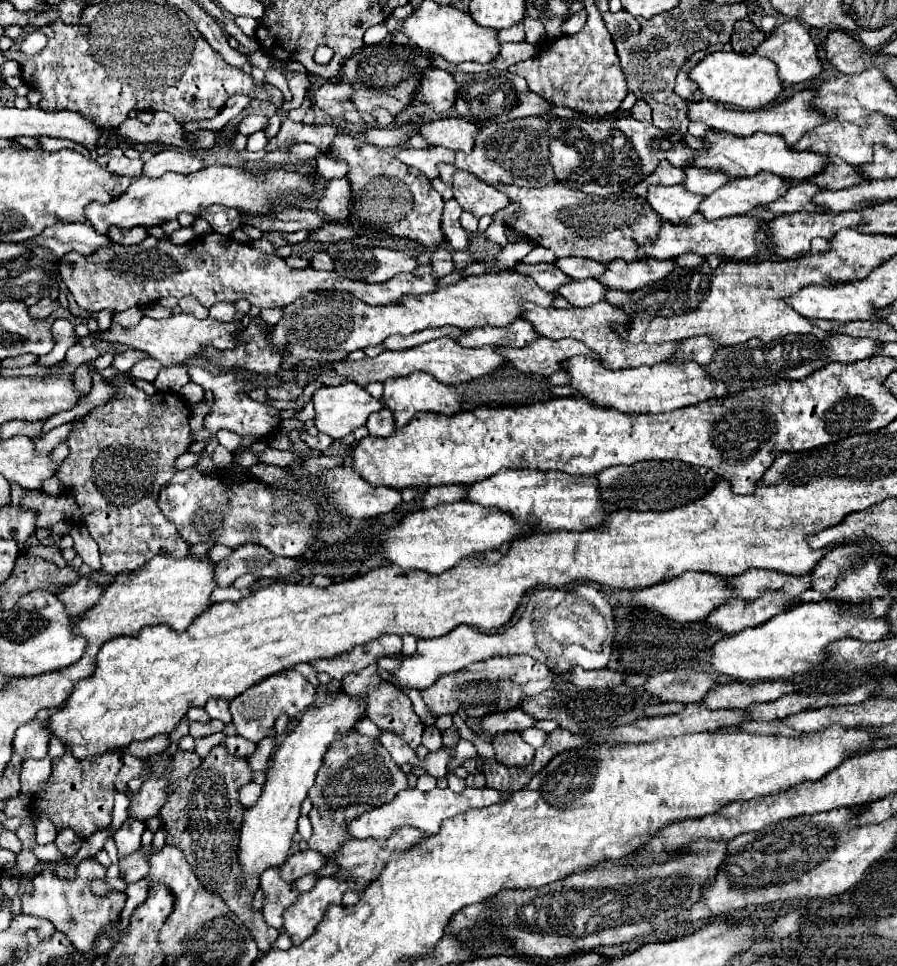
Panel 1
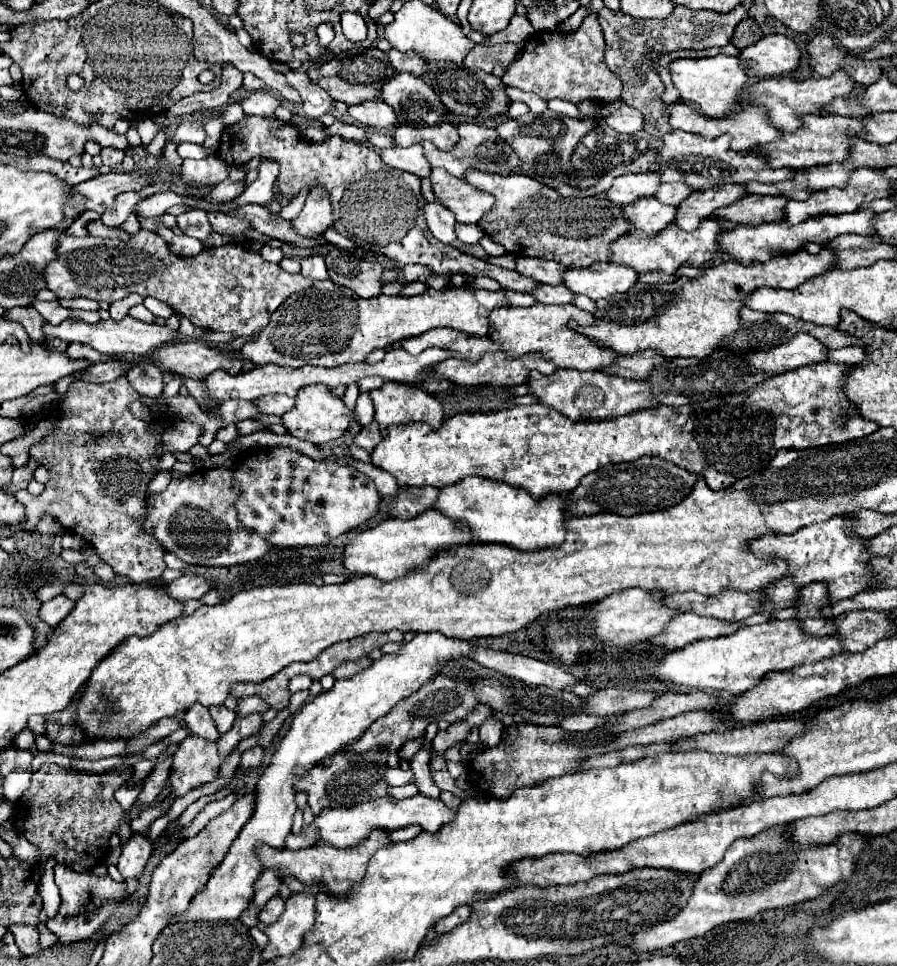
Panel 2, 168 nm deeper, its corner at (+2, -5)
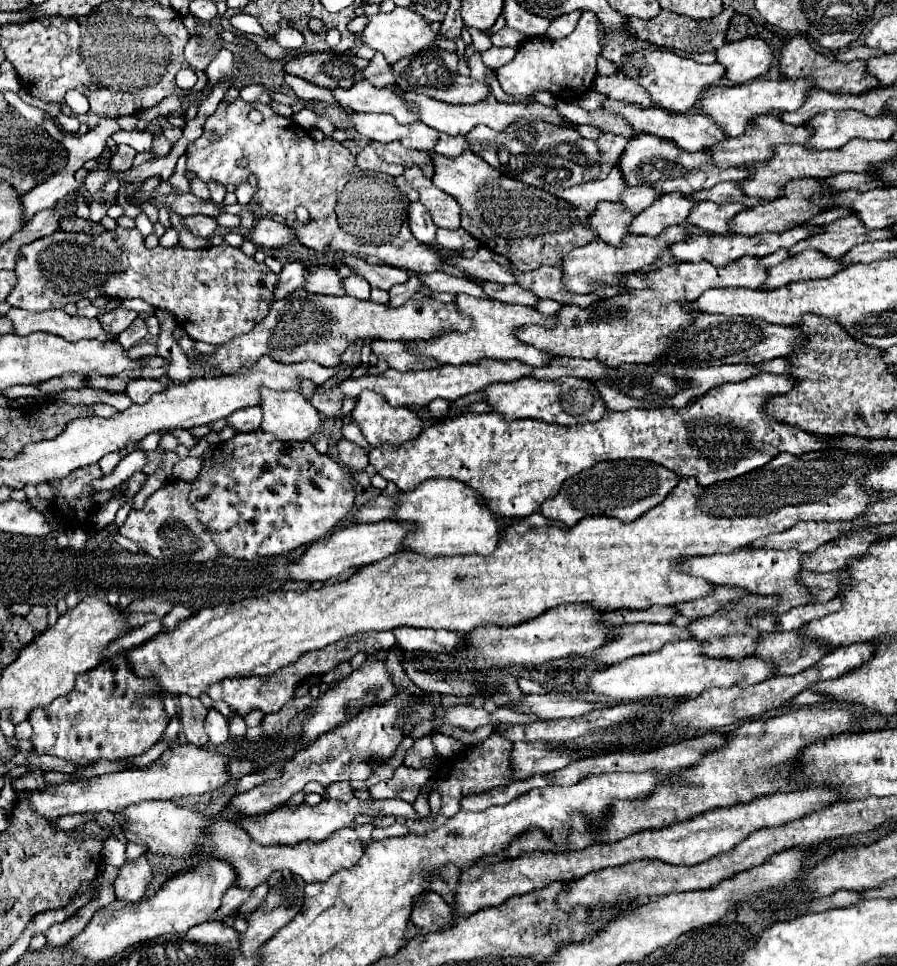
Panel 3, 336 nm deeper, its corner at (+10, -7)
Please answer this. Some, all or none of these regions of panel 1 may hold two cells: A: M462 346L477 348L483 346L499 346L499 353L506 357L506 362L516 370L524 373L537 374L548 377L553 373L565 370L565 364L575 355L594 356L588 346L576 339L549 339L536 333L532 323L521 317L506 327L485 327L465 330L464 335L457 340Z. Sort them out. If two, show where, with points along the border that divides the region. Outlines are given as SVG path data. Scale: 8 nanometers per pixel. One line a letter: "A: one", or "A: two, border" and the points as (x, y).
A: two, border (540, 337), (524, 346), (502, 345), (500, 347)

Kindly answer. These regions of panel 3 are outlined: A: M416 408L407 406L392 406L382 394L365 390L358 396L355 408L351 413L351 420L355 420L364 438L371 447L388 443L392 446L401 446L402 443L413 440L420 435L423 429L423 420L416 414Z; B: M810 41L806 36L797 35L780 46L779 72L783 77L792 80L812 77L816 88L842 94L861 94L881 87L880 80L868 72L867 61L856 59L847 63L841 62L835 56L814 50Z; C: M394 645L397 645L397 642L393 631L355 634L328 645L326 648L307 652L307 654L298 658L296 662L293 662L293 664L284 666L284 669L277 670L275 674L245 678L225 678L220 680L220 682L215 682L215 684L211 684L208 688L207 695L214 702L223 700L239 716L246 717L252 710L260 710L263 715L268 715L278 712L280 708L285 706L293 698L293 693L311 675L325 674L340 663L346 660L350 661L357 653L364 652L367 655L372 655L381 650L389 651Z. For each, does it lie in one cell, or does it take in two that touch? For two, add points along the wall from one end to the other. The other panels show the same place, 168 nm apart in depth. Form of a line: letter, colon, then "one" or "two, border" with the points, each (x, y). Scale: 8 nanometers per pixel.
A: one
B: one
C: one

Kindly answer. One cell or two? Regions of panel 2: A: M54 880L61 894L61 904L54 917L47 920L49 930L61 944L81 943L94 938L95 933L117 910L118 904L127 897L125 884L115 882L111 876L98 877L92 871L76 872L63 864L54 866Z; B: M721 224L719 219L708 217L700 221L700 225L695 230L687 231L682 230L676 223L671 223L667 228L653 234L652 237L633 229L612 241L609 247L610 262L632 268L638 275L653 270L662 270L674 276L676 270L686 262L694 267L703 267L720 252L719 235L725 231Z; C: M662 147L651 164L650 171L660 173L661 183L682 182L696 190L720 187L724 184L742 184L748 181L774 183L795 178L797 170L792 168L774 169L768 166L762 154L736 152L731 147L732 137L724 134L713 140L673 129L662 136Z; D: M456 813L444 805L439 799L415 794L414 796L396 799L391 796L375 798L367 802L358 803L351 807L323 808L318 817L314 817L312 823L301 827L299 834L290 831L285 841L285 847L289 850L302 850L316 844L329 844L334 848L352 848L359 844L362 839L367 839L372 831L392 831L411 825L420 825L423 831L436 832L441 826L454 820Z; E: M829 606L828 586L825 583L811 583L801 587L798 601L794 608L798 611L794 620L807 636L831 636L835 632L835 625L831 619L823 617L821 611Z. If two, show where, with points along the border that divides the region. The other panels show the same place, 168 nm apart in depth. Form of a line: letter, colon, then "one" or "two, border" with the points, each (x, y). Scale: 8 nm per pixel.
A: one
B: one
C: one
D: one
E: one

